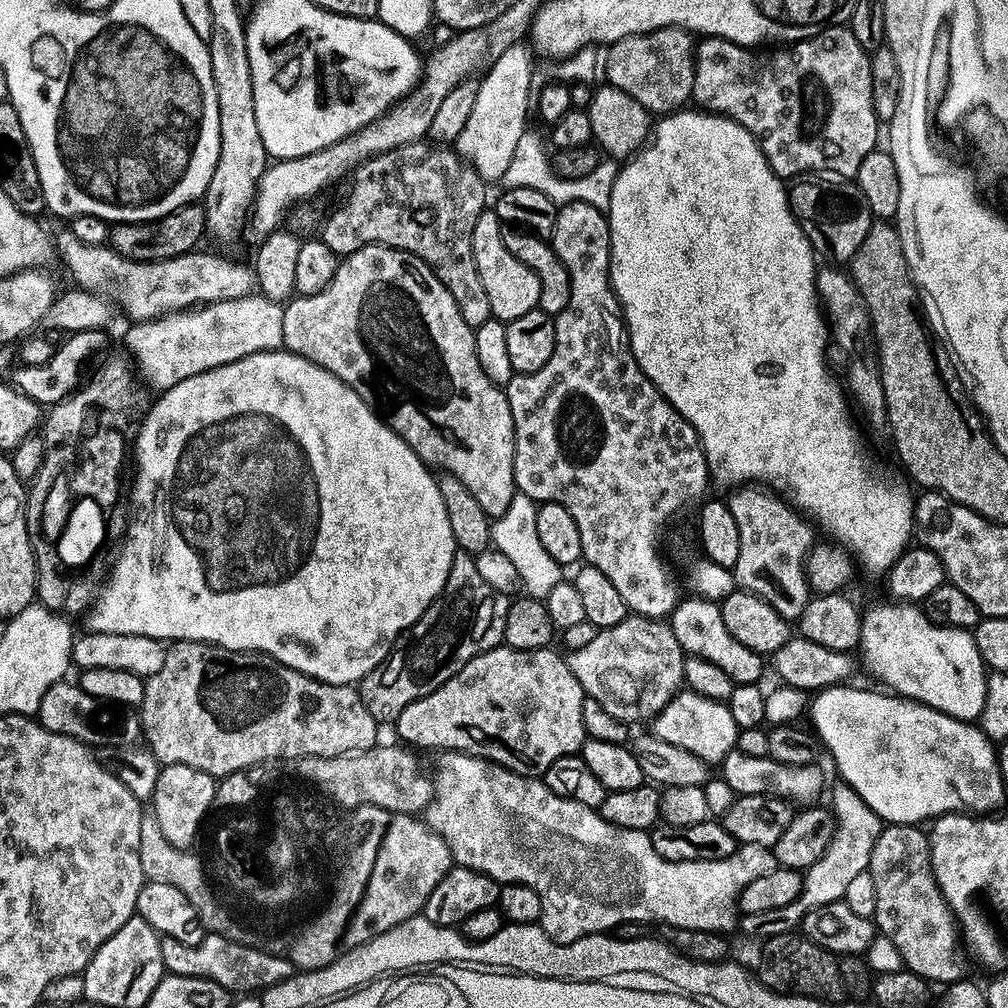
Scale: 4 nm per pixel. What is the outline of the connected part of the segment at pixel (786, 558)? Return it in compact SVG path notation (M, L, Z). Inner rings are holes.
M740 486L733 492L736 493L727 497L726 503L730 514L734 514L740 543L734 569L735 587L770 602L770 606L774 606L782 618L790 622L799 621L810 599L804 561L806 554L814 547L813 525L767 487Z

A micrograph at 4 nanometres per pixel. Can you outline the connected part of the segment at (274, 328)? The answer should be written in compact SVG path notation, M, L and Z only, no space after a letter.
M253 294L245 299L205 304L168 312L152 320L135 321L128 326L124 342L127 353L135 365L138 364L139 375L148 378L155 391L161 392L196 374L228 365L252 353L279 351L284 345L284 317L281 303Z

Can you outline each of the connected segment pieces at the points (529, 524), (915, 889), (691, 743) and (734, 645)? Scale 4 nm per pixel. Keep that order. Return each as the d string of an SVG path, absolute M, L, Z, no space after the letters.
M516 494L506 506L505 512L491 521L490 540L496 550L506 554L514 562L523 591L529 596L543 598L550 594L550 590L554 590L554 586L558 586L562 579L562 566L557 560L550 558L550 554L546 554L546 546L542 546L538 538L537 507L537 501L531 500L529 496Z
M888 824L884 833L874 842L874 854L870 854L867 872L874 878L874 887L878 893L878 906L874 923L879 935L890 938L904 959L904 968L920 975L933 985L947 986L965 979L969 961L958 943L958 923L948 907L946 898L934 878L928 832L915 824Z
M691 690L681 691L657 716L653 716L650 731L653 736L662 738L662 742L670 742L670 746L682 746L682 750L690 750L690 754L702 758L709 766L719 765L726 754L733 752L740 733L727 703L702 698Z
M695 594L689 595L689 597L689 600L681 599L677 603L670 617L674 638L678 638L678 644L682 646L682 650L688 656L706 658L706 662L714 662L714 666L718 666L725 674L730 674L733 685L760 684L762 680L760 675L763 674L764 668L766 672L765 657L754 650L750 650L750 646L742 646L742 642L738 642L738 638L734 638L734 634L730 634L730 630L726 630L726 622L722 622L722 610L717 601L708 600L705 596Z

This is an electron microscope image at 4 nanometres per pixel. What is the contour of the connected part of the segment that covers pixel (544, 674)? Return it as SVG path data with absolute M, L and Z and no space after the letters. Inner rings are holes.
M507 646L491 648L466 662L450 682L442 682L438 690L410 702L394 721L394 729L405 745L413 749L440 748L444 752L465 752L500 764L519 776L543 777L550 762L579 753L586 739L582 726L582 702L585 694L578 678L570 670L567 659L552 652L551 647L538 650L514 650Z

